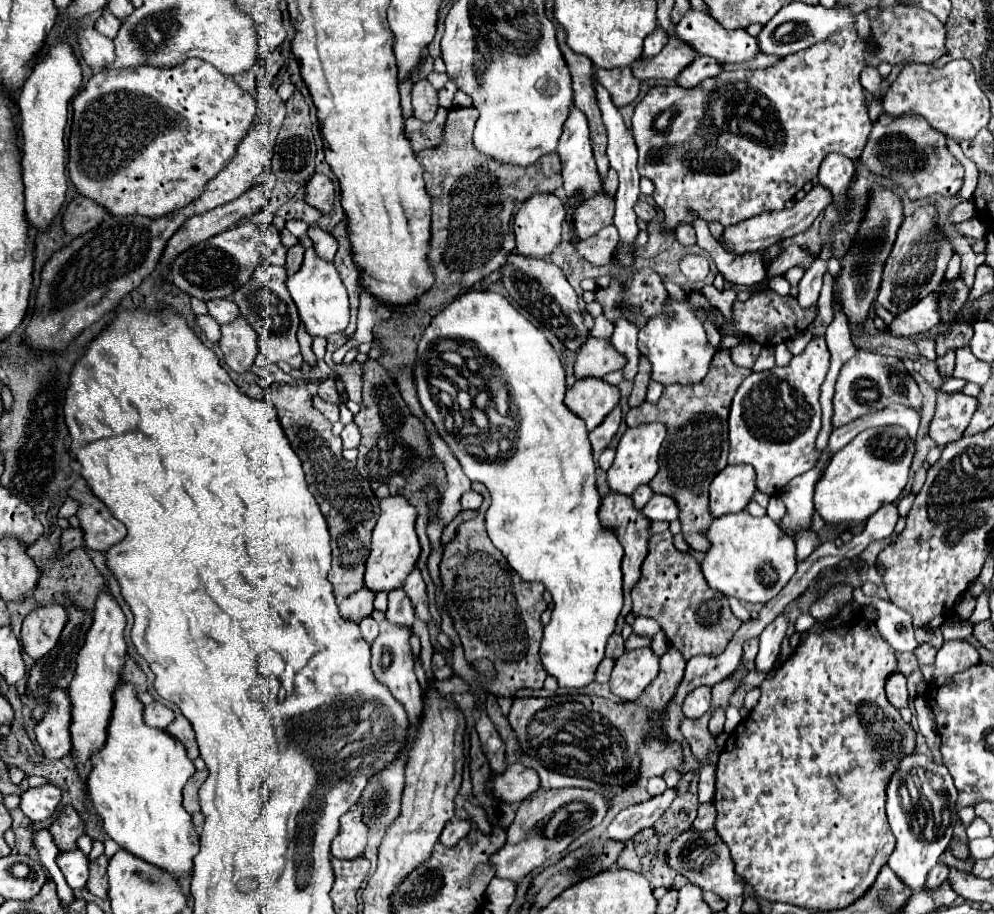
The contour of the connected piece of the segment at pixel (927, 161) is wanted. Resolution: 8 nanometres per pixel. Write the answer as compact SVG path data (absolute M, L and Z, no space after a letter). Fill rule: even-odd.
M880 114L872 124L860 162L878 178L890 178L894 186L900 186L910 200L930 196L956 196L964 184L964 166L948 152L946 140L918 114L902 114L892 118Z

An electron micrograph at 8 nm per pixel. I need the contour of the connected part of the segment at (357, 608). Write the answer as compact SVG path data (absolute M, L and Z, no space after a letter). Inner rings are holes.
M362 586L362 590L358 590L358 594L350 594L350 598L344 598L338 604L340 606L340 614L344 618L360 622L364 616L368 616L372 612L374 598L376 598L376 594L366 590L366 586Z

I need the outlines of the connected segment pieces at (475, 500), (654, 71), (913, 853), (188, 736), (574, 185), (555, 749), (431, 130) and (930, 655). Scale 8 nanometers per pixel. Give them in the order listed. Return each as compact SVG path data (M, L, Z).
M468 490L468 492L464 492L462 494L462 508L478 508L482 504L482 496L478 494L478 492L474 492L474 490Z
M670 36L668 44L656 58L652 58L648 62L638 60L638 64L634 62L632 72L640 80L648 80L648 78L676 80L680 70L684 70L696 56L698 56L698 52L690 44L682 44L682 42L678 42L678 38Z
M892 780L890 782L890 788L888 788L888 802L886 802L886 814L888 814L888 822L890 822L890 828L896 836L896 850L892 852L890 860L888 860L888 866L894 870L894 874L898 874L898 878L902 880L904 886L908 886L910 890L924 890L926 886L926 876L930 872L932 866L938 864L938 858L942 856L942 852L946 850L946 846L950 844L952 840L952 832L948 832L946 836L938 836L934 838L932 842L928 840L920 840L918 836L912 834L912 826L910 826L910 812L902 808L900 804L900 794L898 794L898 784Z
M178 712L178 716L174 718L174 722L166 728L166 732L168 732L170 736L174 736L176 740L180 740L180 742L186 746L188 756L190 756L192 760L196 760L196 758L200 756L200 750L198 750L198 746L196 746L196 734L194 734L190 722L188 722L180 712Z
M574 106L570 108L570 114L564 122L558 154L562 158L562 178L566 196L582 192L582 200L588 200L602 190L602 180L596 172L596 162L590 148L588 120L582 110Z
M670 646L660 658L660 672L642 692L640 704L612 702L588 694L556 694L548 698L514 698L508 722L514 728L524 754L536 758L544 768L576 778L588 778L598 784L626 786L638 772L636 750L648 734L648 718L658 720L662 708L674 696L684 674L684 658L678 648Z
M440 108L432 122L420 122L414 116L404 122L406 124L404 134L410 140L414 152L420 152L424 148L434 148L434 146L438 146L442 142L442 128L444 128L446 114L448 114L448 110Z
M920 644L918 650L914 650L918 664L934 664L934 656L936 656L936 648L932 644Z

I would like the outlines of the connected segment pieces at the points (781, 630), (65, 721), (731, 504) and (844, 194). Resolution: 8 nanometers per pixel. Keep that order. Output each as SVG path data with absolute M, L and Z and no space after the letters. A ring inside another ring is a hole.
M782 612L758 636L760 638L760 652L756 656L756 668L758 670L762 670L762 672L772 670L774 660L780 652L780 644L784 640L784 636L788 634L788 626L790 626L790 616L788 616L788 612Z
M52 690L48 710L36 724L36 740L46 758L62 758L72 750L70 740L70 698L64 690Z
M746 464L726 466L710 484L710 512L714 518L742 512L752 500L754 486L754 468Z
M830 154L820 166L818 180L832 194L832 206L838 210L838 216L844 218L850 214L850 190L854 182L854 162L842 154Z

